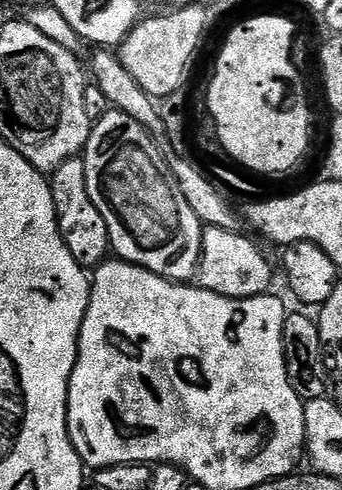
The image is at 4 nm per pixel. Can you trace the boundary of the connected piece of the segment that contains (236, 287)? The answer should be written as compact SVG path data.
M203 228L202 260L196 281L201 288L225 297L260 297L270 285L270 265L266 257L246 237L230 229Z

